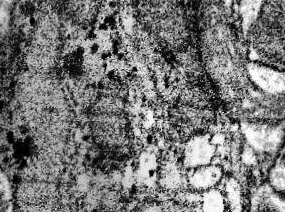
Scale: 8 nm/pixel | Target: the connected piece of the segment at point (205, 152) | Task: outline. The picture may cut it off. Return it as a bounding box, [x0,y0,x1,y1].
[182,132,216,168]

